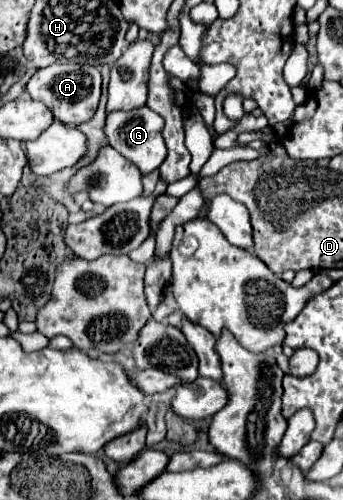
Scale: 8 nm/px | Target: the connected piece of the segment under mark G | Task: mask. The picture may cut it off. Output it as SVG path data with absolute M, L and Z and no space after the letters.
M147 105L131 109L131 111L111 111L107 115L107 125L105 125L105 133L109 139L109 145L119 151L123 157L127 157L131 163L135 163L139 167L139 171L143 175L155 171L163 159L165 159L165 141L161 137L161 129L163 129L165 121L161 115L157 115L155 111L151 111Z

